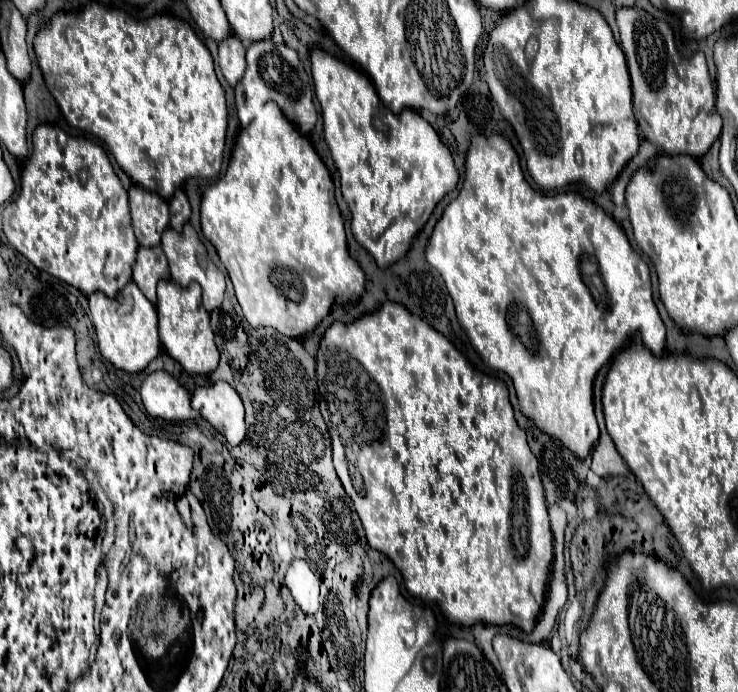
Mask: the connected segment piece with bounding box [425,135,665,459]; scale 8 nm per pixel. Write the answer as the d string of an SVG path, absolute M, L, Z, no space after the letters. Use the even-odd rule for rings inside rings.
M477 135L471 141L471 147L467 151L467 159L465 159L465 181L463 187L457 195L457 199L453 199L441 219L437 221L425 255L431 267L435 267L439 271L439 275L443 277L447 291L455 303L455 313L459 323L463 325L471 345L475 347L475 351L481 355L483 363L507 373L513 381L517 399L519 399L519 409L525 417L529 417L543 433L559 439L577 459L585 459L591 449L595 447L597 439L599 439L599 427L597 427L597 419L593 413L593 379L597 375L597 371L611 359L611 355L619 349L625 347L625 343L633 341L635 335L641 337L641 343L657 357L661 357L665 353L665 325L659 317L659 311L653 303L653 293L651 293L651 275L649 275L649 267L647 263L631 249L623 229L597 205L585 201L579 193L565 193L565 197L541 197L537 191L531 189L531 185L525 181L521 167L519 167L519 157L515 153L515 149L511 147L511 143L507 139L503 139L501 135L491 135L491 137L483 137ZM523 343L535 343L537 353L531 355L531 351L527 351L527 347Z

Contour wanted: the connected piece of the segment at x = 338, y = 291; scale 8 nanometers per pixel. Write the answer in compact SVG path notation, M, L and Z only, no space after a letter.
M267 103L263 107L263 111L251 121L251 125L239 133L225 177L219 179L215 185L201 189L201 229L203 229L203 235L217 249L219 259L225 265L227 275L235 287L235 297L241 305L241 311L243 311L243 315L251 327L273 327L285 337L299 339L303 335L313 333L315 327L323 321L323 317L327 317L327 313L331 311L333 305L357 303L365 291L365 275L363 275L361 267L357 265L357 261L347 251L345 227L343 227L343 219L341 219L341 213L339 213L339 207L335 201L335 187L333 187L333 181L329 177L329 171L325 169L323 161L319 159L319 155L315 153L311 143L301 133L297 133L297 129L285 119L281 109L277 109L277 103Z

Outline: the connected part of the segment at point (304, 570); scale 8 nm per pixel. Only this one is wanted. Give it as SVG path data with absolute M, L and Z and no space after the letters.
M293 559L285 573L285 585L289 587L295 603L307 613L315 615L321 609L319 603L319 577L311 571L307 561Z

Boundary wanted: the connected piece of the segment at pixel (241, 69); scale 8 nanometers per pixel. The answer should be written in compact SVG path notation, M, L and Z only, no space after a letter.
M235 35L219 43L219 67L231 87L235 87L245 73L245 47Z

